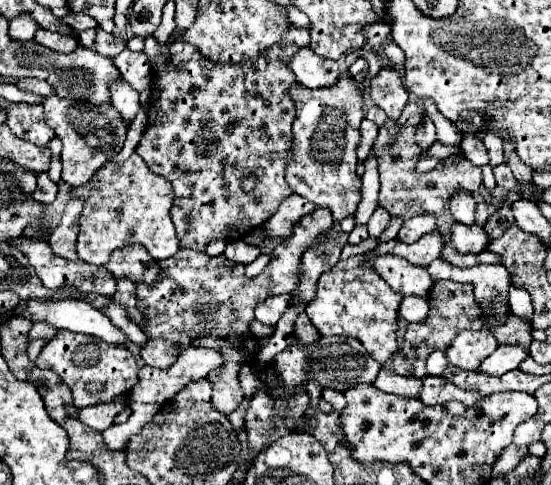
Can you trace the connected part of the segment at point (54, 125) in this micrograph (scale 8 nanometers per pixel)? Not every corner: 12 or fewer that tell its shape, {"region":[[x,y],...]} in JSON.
{"region":[[42,100],[62,140],[62,180],[84,186],[122,150],[112,104]]}

